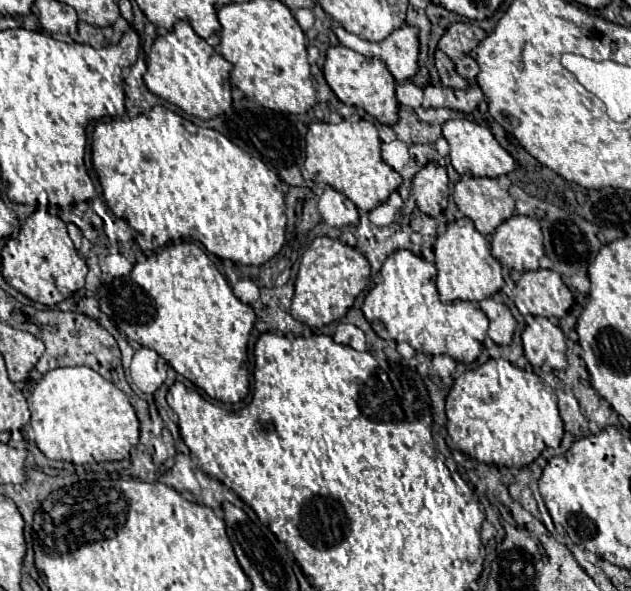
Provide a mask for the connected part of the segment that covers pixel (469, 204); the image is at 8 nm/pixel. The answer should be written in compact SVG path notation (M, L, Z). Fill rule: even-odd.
M465 176L455 184L453 200L457 208L473 220L481 234L493 234L501 222L513 216L515 200L495 178Z

